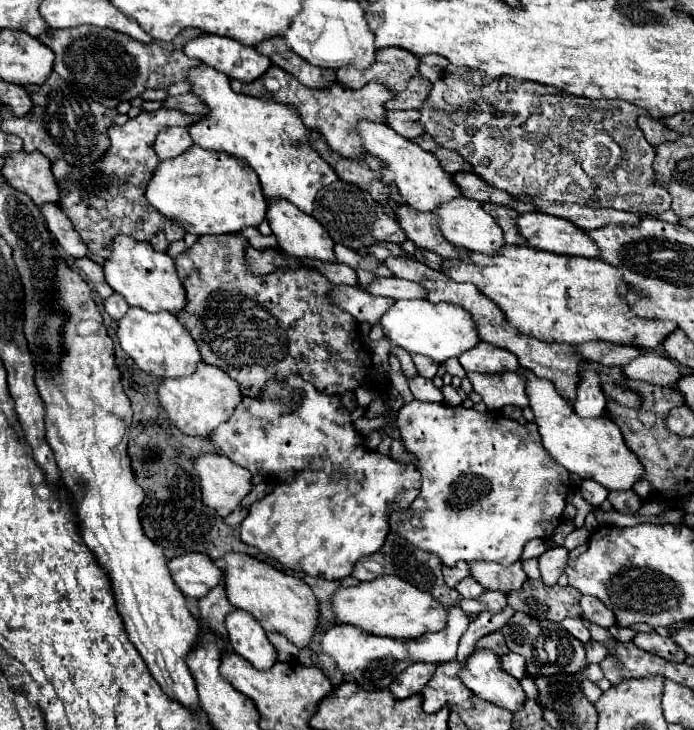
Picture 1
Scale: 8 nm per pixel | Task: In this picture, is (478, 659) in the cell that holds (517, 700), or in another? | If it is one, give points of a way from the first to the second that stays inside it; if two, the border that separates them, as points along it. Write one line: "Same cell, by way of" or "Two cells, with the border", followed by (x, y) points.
Same cell, by way of (489, 687)

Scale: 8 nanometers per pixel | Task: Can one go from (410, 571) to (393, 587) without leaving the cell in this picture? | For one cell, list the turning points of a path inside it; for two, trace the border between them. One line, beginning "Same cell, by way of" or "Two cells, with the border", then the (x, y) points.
Two cells, with the border (361, 581), (369, 582), (380, 576), (394, 575), (413, 584), (418, 590), (429, 592), (447, 609)

